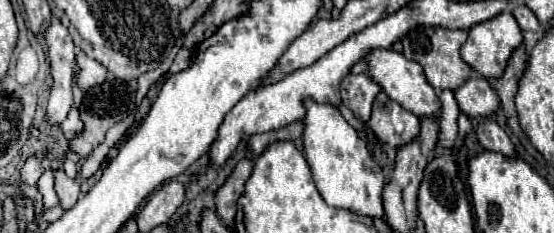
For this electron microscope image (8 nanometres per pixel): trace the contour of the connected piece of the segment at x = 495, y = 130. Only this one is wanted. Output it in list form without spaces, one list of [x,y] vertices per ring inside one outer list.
[[[482,120],[476,128],[476,136],[484,150],[496,150],[506,158],[516,158],[514,144],[510,142],[508,134],[496,124],[496,120]]]

